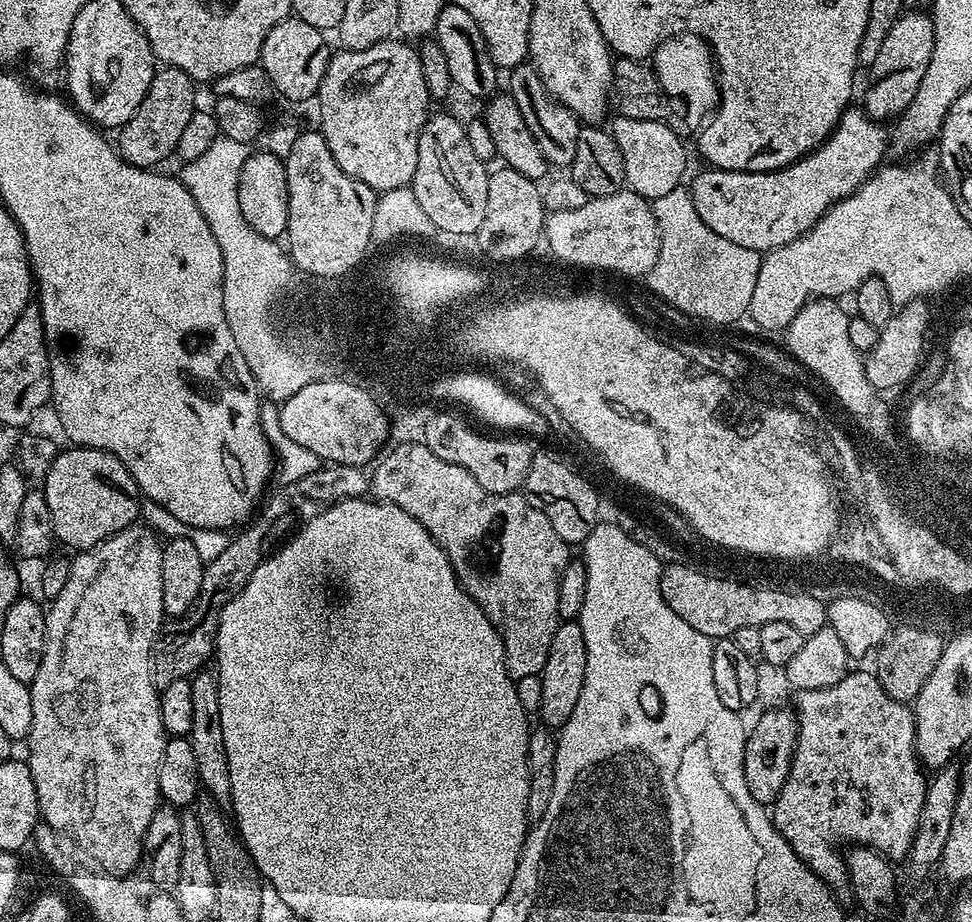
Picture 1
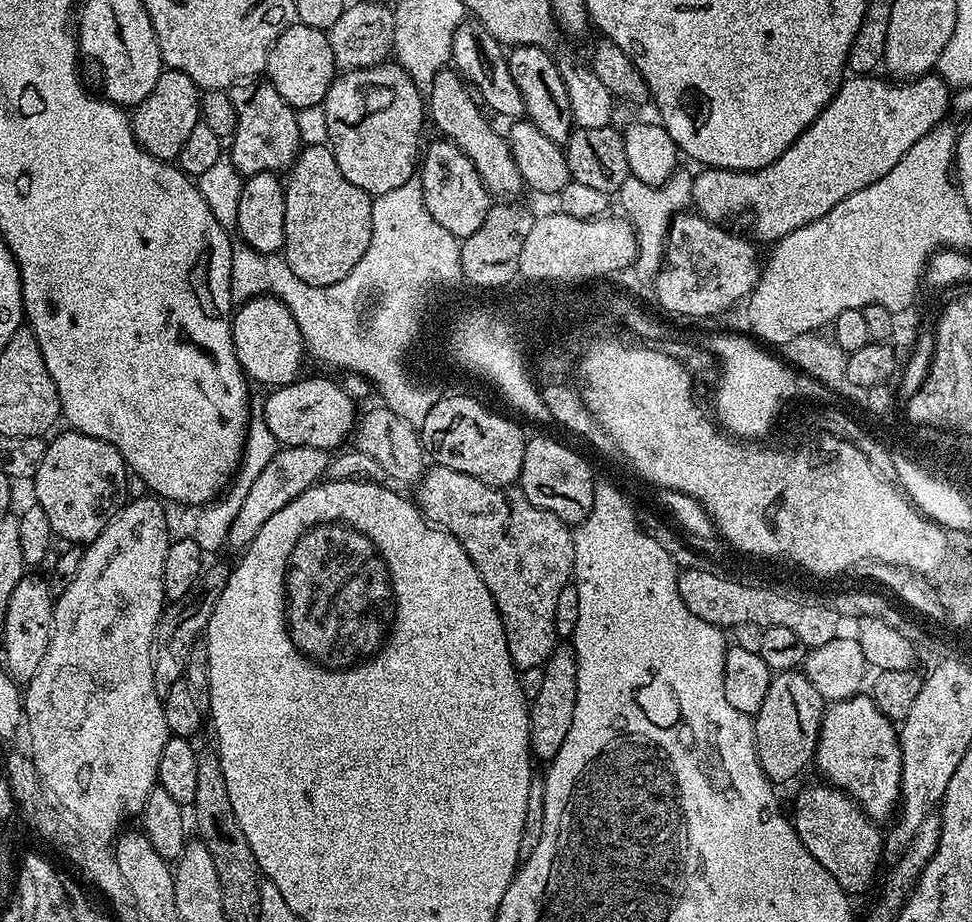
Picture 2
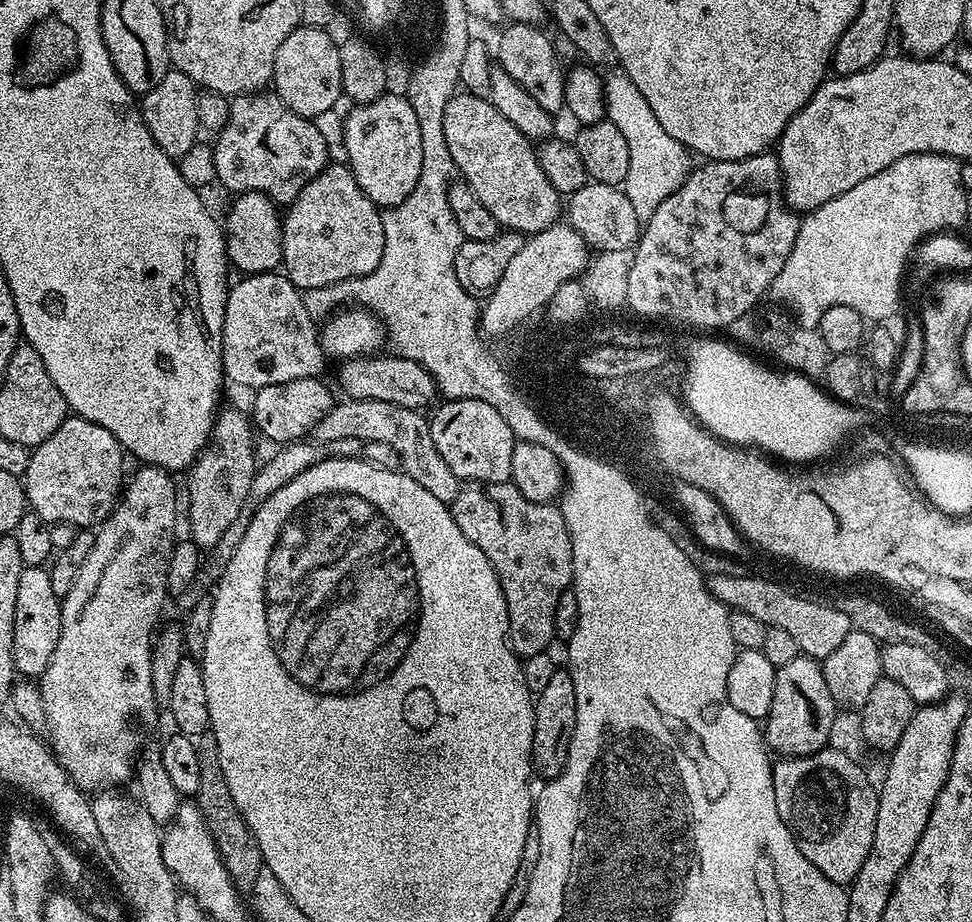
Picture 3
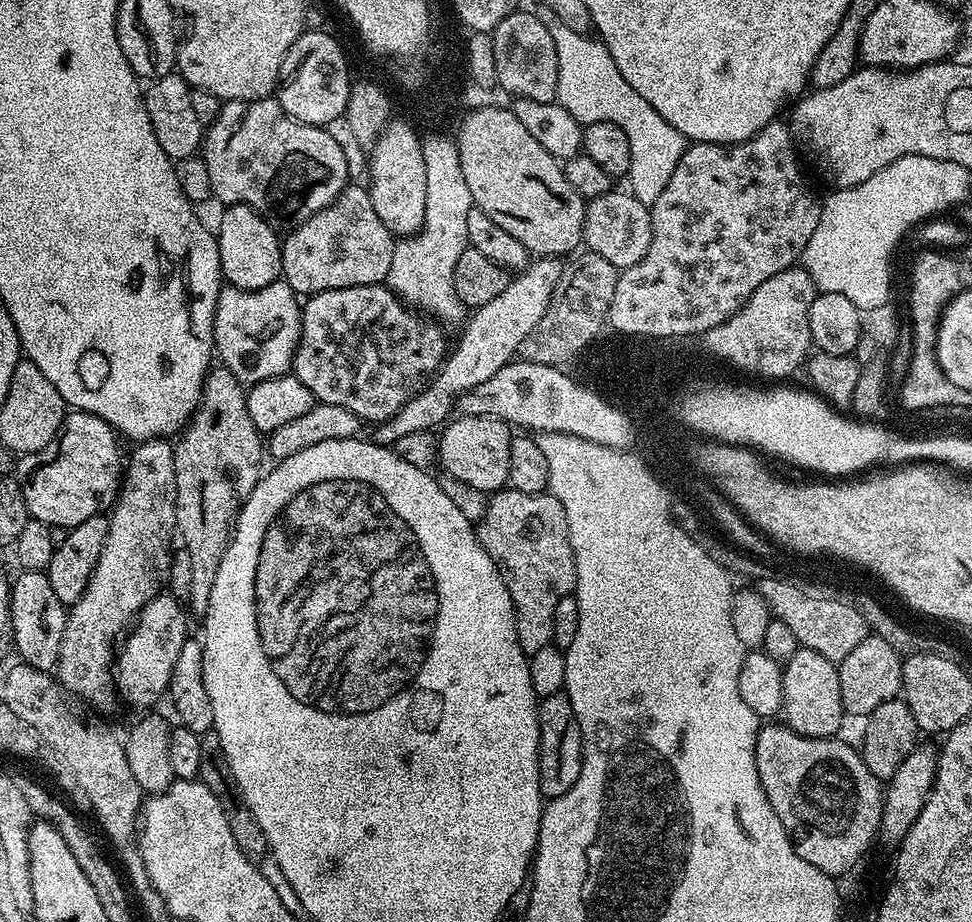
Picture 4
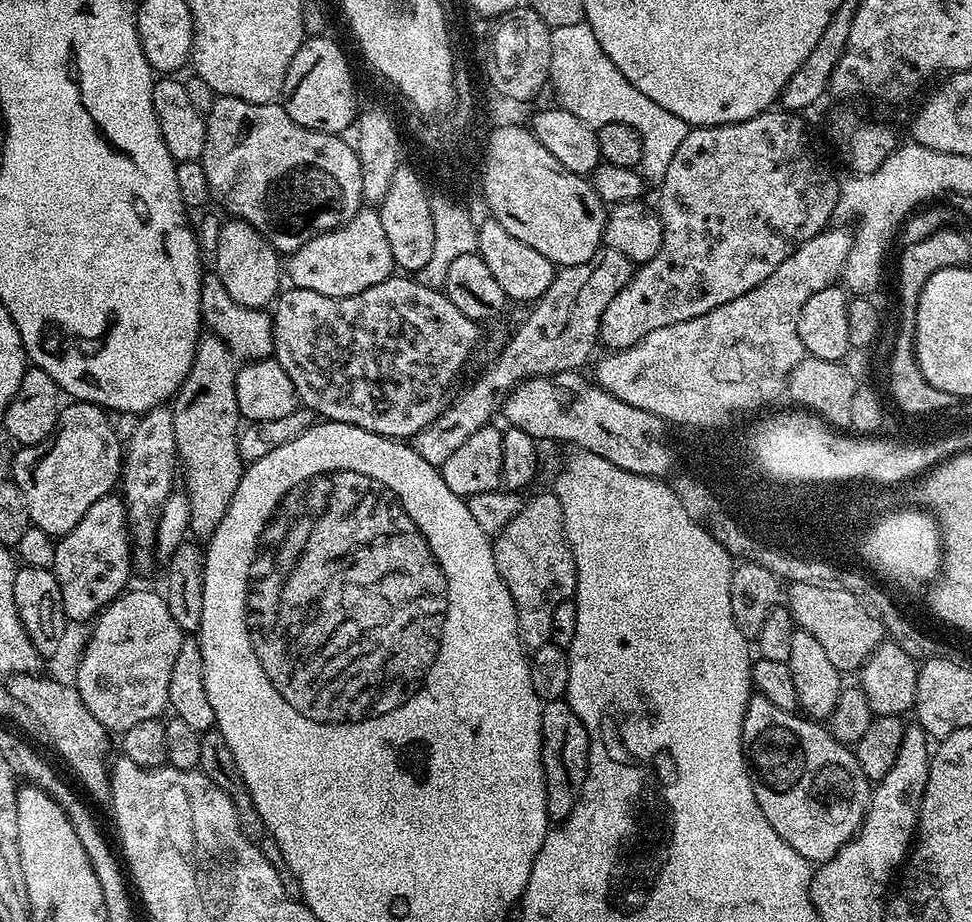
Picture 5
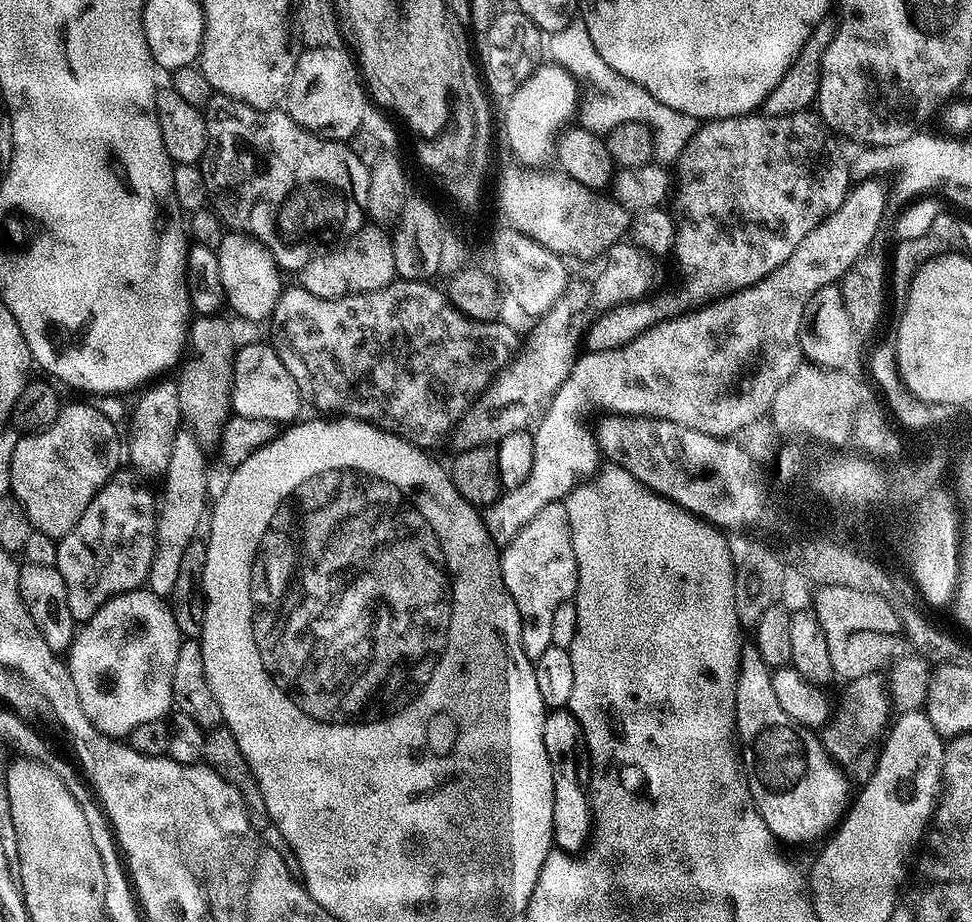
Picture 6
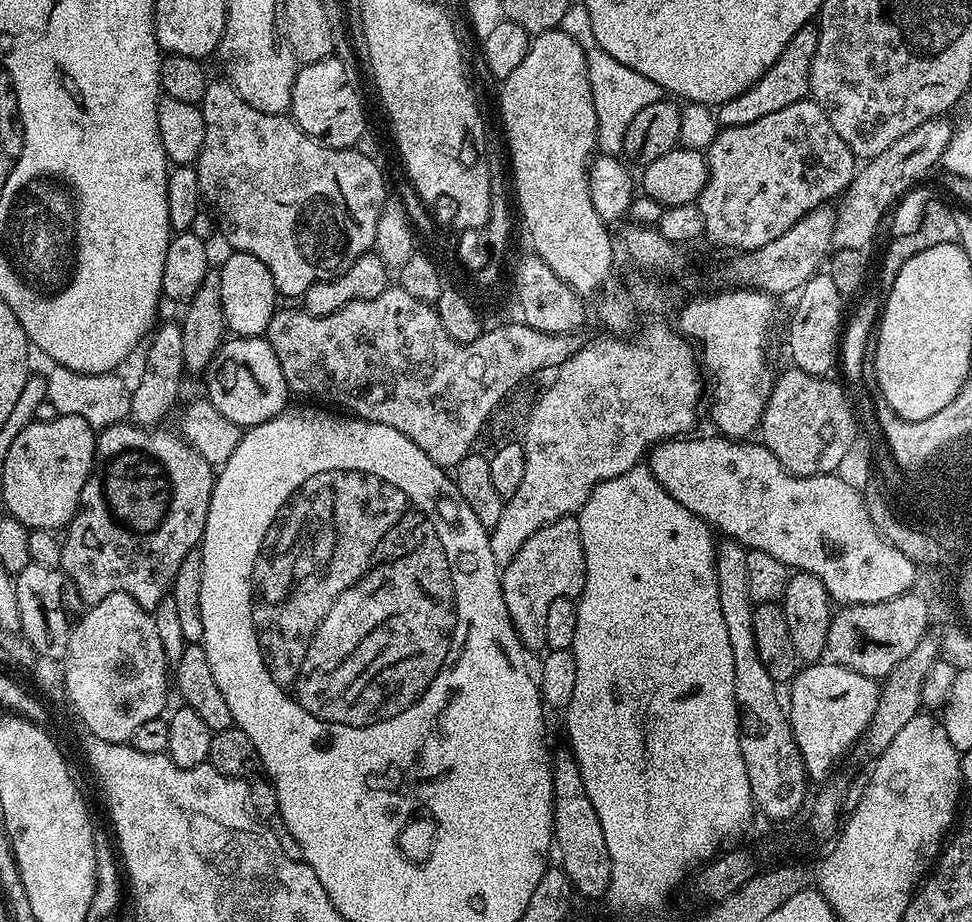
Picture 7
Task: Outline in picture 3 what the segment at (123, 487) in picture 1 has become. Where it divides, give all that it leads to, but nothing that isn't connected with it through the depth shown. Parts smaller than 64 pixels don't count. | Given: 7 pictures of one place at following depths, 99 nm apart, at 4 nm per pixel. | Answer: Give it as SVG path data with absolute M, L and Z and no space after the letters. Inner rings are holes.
M72 414L31 453L22 477L27 507L50 526L73 524L76 530L92 530L103 525L126 484L126 453L114 434Z

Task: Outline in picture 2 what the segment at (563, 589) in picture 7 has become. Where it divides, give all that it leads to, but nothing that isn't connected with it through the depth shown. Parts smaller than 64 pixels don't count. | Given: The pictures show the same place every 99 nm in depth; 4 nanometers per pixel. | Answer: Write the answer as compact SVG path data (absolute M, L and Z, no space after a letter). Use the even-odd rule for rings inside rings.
M441 464L429 467L415 488L414 503L428 523L449 532L460 543L462 550L466 550L478 574L482 574L482 582L486 582L486 590L490 590L494 606L502 618L506 646L514 666L517 670L523 670L544 665L558 647L554 626L554 606L558 603L558 593L574 576L573 529L550 514L550 510L534 506L534 502L527 500L519 487L495 488L486 482L478 482L478 478L470 478L470 474L450 470Z

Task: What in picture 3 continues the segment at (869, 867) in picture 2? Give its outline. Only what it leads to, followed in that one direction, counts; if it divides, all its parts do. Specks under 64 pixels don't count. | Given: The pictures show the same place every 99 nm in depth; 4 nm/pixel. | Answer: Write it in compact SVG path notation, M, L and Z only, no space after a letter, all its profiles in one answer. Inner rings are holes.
M829 746L809 756L777 759L772 766L772 781L778 814L782 814L782 822L786 822L798 850L802 850L804 857L814 862L814 866L818 866L818 870L822 870L822 874L826 874L826 878L830 878L835 884L844 886L851 882L870 854L875 822L878 819L878 788L875 783L872 785L863 766L858 761L851 760L846 753L839 752L835 746Z

